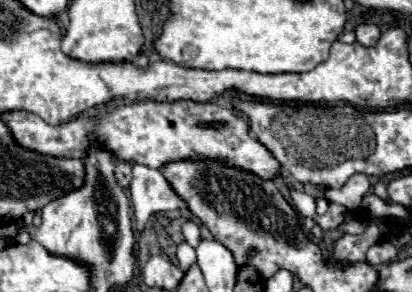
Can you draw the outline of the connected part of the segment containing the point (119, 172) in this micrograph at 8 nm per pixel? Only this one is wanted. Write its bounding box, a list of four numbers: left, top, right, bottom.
[114,160,132,190]

